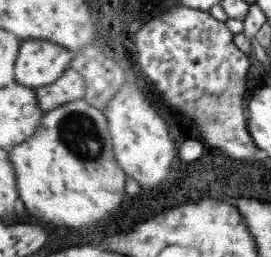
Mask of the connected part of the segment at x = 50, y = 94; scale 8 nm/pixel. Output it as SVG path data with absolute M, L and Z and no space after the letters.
M70 67L52 86L41 87L36 91L40 108L44 111L53 111L65 103L86 99L87 80L81 72Z

